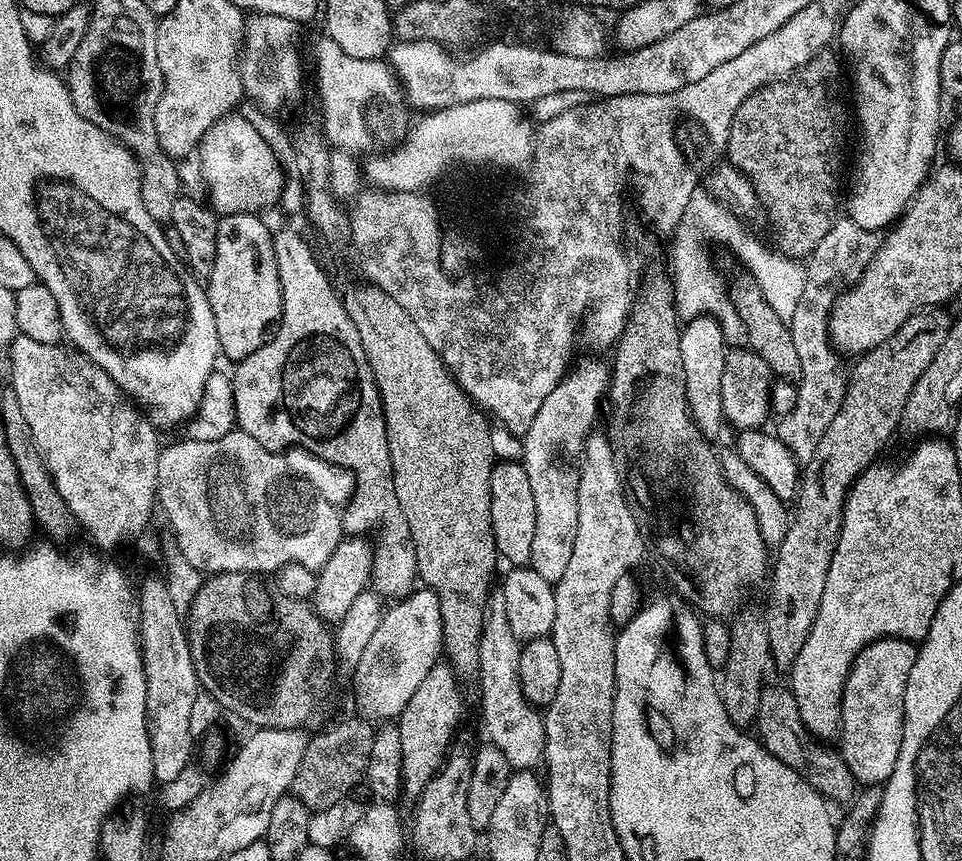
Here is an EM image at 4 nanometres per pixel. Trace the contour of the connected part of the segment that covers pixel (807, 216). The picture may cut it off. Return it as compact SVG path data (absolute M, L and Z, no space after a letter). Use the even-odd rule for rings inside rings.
M832 50L818 53L807 65L789 76L788 79L776 80L773 84L767 84L765 88L760 88L754 94L750 94L750 98L746 98L746 102L742 102L742 106L734 114L730 138L726 145L727 163L740 171L752 183L763 210L765 208L772 215L772 220L776 223L777 230L780 231L780 247L778 248L787 257L807 258L838 217L836 203L840 200L840 171L844 168L844 143L848 140L848 116L850 120L850 108L849 105L848 108L844 105L844 92L840 89L840 64L836 61Z

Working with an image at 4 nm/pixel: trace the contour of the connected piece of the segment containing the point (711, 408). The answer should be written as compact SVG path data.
M699 316L687 321L680 334L682 346L682 370L686 378L686 403L692 421L705 438L713 438L726 428L722 410L722 372L729 349L724 348L726 337L724 327L715 316Z

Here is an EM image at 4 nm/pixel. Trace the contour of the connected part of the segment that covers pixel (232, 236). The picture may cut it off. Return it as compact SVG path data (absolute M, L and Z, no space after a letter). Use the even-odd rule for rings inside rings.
M235 212L220 216L216 222L218 250L214 254L214 270L206 278L206 291L210 310L214 310L220 351L223 359L231 362L250 358L264 345L282 310L282 282L278 282L278 262L274 262L274 232L260 219L254 212Z

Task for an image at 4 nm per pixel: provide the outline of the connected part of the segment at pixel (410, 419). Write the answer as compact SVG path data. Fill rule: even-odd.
M359 282L353 288L343 289L342 299L346 314L350 314L350 322L358 330L362 338L362 350L366 350L366 362L370 362L370 370L374 374L374 382L378 386L380 401L384 407L384 421L386 422L386 438L390 446L390 458L392 459L392 477L394 478L394 494L398 498L398 506L410 526L412 541L416 547L416 574L419 583L423 587L435 591L440 609L442 610L442 634L444 635L444 651L447 663L452 665L457 676L467 678L475 677L480 671L478 662L478 650L480 649L480 639L482 638L482 626L484 625L484 614L490 599L492 588L492 575L496 572L496 562L498 563L498 553L495 546L495 538L491 528L491 474L492 467L497 463L498 457L491 446L491 436L493 429L490 427L490 420L487 415L469 398L467 392L457 383L455 376L449 372L444 365L444 359L436 353L434 346L426 342L426 334L418 330L414 318L390 298L390 294L383 292L381 288L376 288L373 284Z

